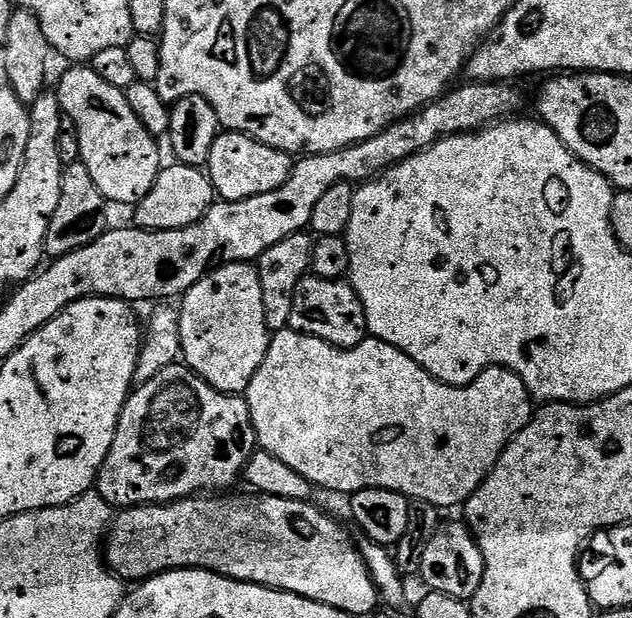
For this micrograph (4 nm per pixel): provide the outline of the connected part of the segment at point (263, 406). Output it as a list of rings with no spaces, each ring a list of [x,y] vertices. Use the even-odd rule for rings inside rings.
[[[291,330],[275,333],[269,339],[266,358],[258,374],[254,374],[250,382],[246,399],[256,431],[257,445],[274,458],[286,462],[286,466],[302,474],[317,489],[325,488],[328,492],[351,494],[366,488],[385,488],[408,497],[409,501],[430,502],[441,510],[459,509],[472,497],[474,490],[478,490],[478,486],[488,477],[498,458],[506,450],[506,446],[532,421],[534,411],[534,401],[528,394],[527,386],[522,382],[522,378],[518,378],[518,374],[508,368],[487,368],[473,384],[468,384],[465,388],[455,388],[435,380],[425,368],[414,362],[414,358],[402,354],[402,350],[381,340],[369,338],[353,348],[337,348],[336,345],[328,344],[316,336],[307,336],[305,332]]]

